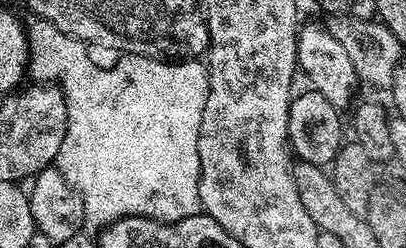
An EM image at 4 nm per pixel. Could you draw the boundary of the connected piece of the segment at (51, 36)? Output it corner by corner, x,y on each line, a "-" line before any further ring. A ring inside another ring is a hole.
34,17
30,21
31,23
25,24
26,40
30,42
28,75
31,80
37,81
39,84
61,86
62,96
66,102
66,132
64,133
64,141
60,141
60,153
56,160
56,166
58,172
68,181
68,185
72,185
78,190
78,196
84,205
86,223
89,226
94,226
94,229
101,229
107,223
115,223
116,220
129,215
157,219
159,223
175,223
184,217
199,214
202,202
198,196
198,178
202,170
198,153
198,134
200,133
200,117
204,113
204,101
208,97
206,63
194,57
185,61
167,61
165,58
156,58
149,65
145,60
123,60
122,64
112,73
92,73
91,67
84,65
83,46
80,40
72,41
56,25
52,25
44,19

